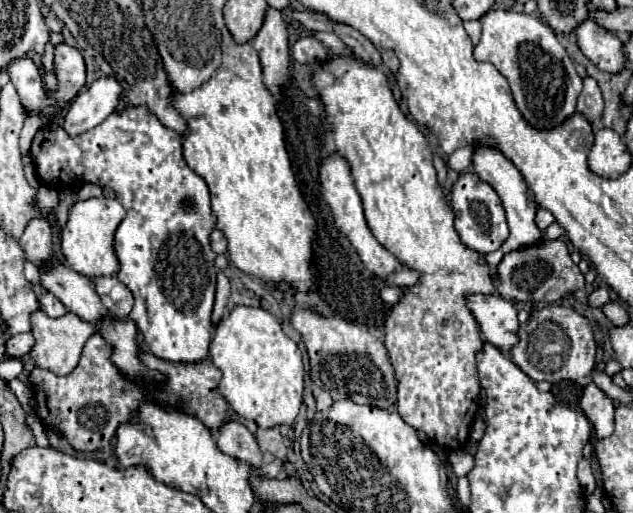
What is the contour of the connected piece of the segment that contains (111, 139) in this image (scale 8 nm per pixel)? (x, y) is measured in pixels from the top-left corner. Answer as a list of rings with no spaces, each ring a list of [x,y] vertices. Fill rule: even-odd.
[[[139,106],[113,112],[103,124],[77,138],[69,138],[65,130],[53,122],[51,128],[43,128],[33,138],[31,156],[39,176],[53,184],[53,188],[63,188],[63,184],[71,184],[73,178],[83,178],[85,182],[99,184],[115,192],[117,200],[121,200],[127,210],[123,224],[119,224],[119,230],[115,232],[113,246],[119,260],[119,272],[115,276],[133,292],[135,298],[129,318],[143,336],[147,350],[157,358],[187,364],[203,362],[209,354],[213,332],[211,310],[217,274],[213,262],[217,254],[209,248],[209,234],[215,228],[215,218],[211,216],[209,188],[205,180],[183,160],[181,136],[175,130],[161,126],[161,122],[147,108]],[[183,198],[193,200],[193,210],[185,210],[181,206]]]

